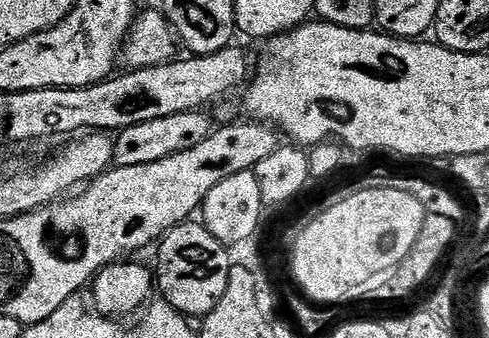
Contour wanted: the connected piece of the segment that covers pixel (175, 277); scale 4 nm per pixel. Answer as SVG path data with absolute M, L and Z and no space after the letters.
M196 219L183 221L169 229L158 242L154 281L158 286L159 296L170 307L189 319L203 319L226 295L230 271L234 264L229 246L223 245L203 223Z

